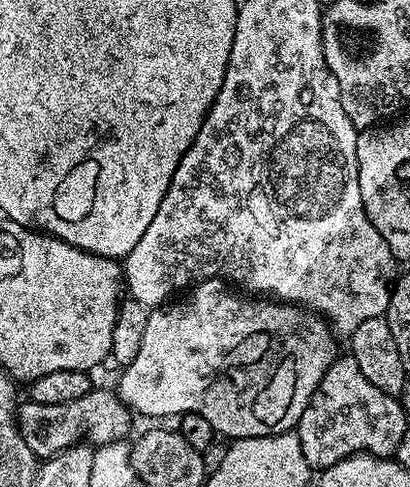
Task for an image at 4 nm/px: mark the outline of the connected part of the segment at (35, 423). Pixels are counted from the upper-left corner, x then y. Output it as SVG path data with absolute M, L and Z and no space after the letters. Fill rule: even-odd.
M92 388L85 396L64 404L41 404L22 401L16 411L16 420L26 445L40 460L55 456L78 443L83 437L93 446L126 439L130 434L133 414L123 398L114 390ZM85 433L85 436L82 436Z

